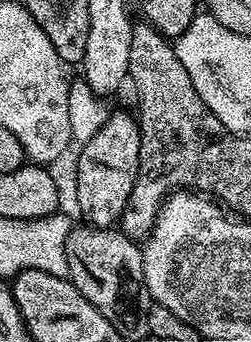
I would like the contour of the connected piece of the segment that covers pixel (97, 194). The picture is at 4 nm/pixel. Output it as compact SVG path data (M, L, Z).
M119 110L106 115L103 128L80 149L75 174L75 194L80 210L90 225L102 228L112 227L122 214L134 187L139 168L140 123L130 112Z

